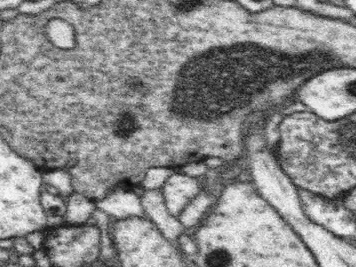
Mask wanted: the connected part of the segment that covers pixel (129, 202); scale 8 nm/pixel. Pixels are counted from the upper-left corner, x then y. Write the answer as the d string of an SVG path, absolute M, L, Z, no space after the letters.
M115 186L103 199L96 200L95 203L97 209L117 220L125 220L129 216L137 216L142 220L147 218L139 195L133 189L127 190L123 186Z

